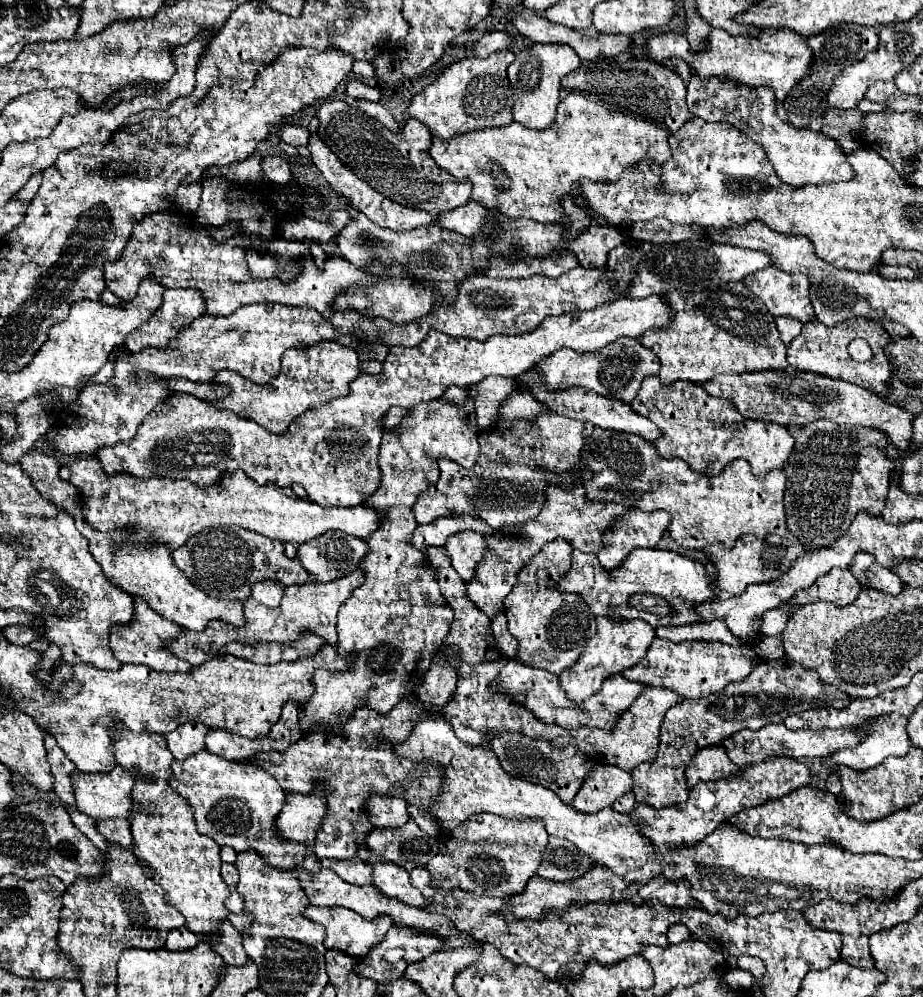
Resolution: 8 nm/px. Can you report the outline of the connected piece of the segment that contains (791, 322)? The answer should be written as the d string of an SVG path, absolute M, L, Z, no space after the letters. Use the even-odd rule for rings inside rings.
M777 318L775 320L777 322L777 328L779 328L779 332L781 332L781 340L785 342L785 344L789 344L797 334L801 334L801 330L803 330L803 324L801 322L797 322L797 318Z

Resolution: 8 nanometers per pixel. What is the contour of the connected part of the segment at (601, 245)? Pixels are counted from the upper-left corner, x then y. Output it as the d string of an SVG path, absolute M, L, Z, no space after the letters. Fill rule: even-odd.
M593 224L589 226L589 230L585 230L585 234L577 234L577 238L569 242L569 250L577 256L579 266L595 270L605 266L607 254L623 240L625 240L625 234L621 234L619 230Z

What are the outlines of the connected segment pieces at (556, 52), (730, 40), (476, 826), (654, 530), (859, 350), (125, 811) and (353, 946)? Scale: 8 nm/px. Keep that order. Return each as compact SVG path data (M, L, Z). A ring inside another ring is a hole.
M531 44L515 54L515 62L507 68L509 84L513 90L513 120L519 124L545 130L555 120L555 110L559 104L561 78L571 74L579 66L579 56L571 46L565 44Z
M711 28L705 48L695 52L689 46L689 40L685 38L685 32L667 32L667 34L651 34L645 42L645 56L657 62L669 62L671 58L683 58L691 74L699 80L709 80L713 76L727 76L737 86L749 86L749 88L771 88L775 92L777 100L785 100L787 92L809 72L811 66L811 48L807 46L807 40L791 30L761 30L757 34L745 34L745 36L729 36L725 30Z
M481 813L467 818L457 830L447 830L439 834L439 852L427 862L427 870L431 872L431 886L439 890L463 888L477 896L505 896L505 894L521 894L527 880L537 872L541 854L547 846L545 826L536 819L523 821L506 820L489 813Z
M627 510L617 516L613 524L603 532L603 548L597 558L603 568L617 568L631 550L635 548L655 548L663 532L669 528L669 512L665 510Z
M853 340L851 344L849 344L849 354L857 360L857 362L867 362L869 358L871 358L871 348L869 348L869 344L865 342L865 340Z
M115 766L111 772L79 772L75 770L75 804L77 810L95 820L127 818L131 812L129 794L135 776L125 768Z
M307 906L305 916L325 926L325 948L335 948L359 958L377 946L393 926L389 918L365 920L359 914L353 914L353 910L341 906Z

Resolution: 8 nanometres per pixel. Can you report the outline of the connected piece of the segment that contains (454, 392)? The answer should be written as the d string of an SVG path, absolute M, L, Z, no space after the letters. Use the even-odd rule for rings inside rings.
M451 386L451 390L447 390L441 398L445 398L445 402L453 402L453 406L461 406L461 402L465 402L467 398L467 390Z

